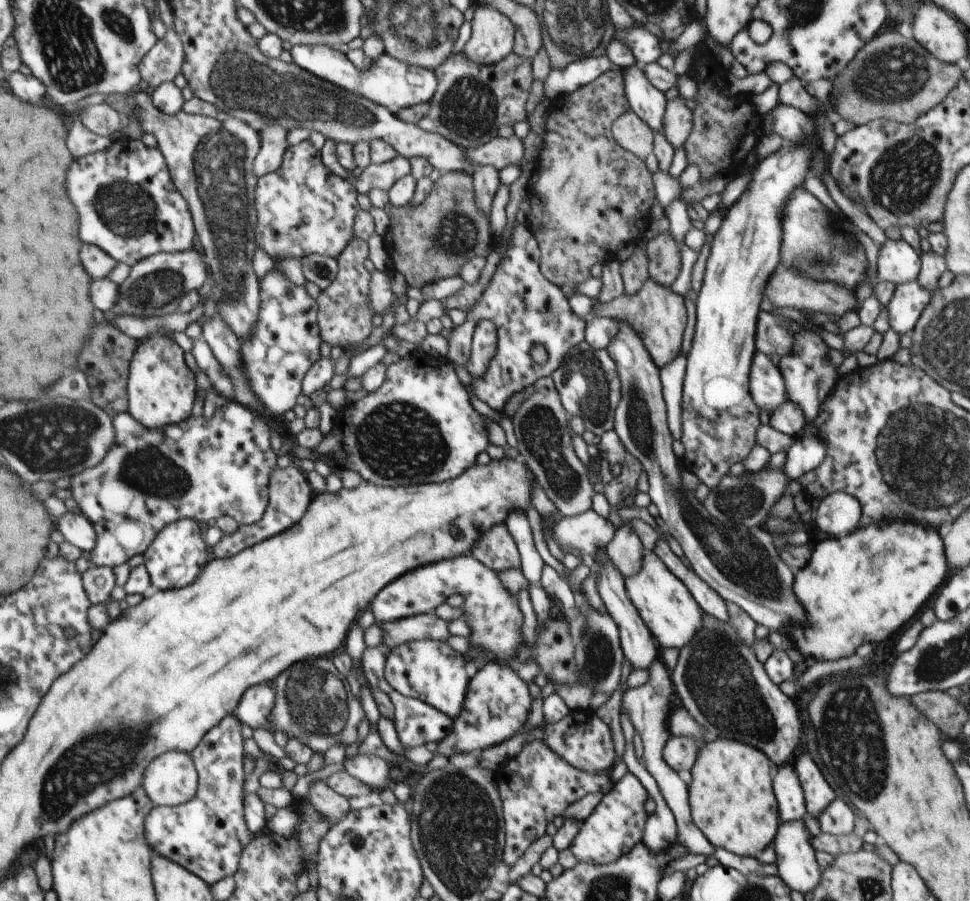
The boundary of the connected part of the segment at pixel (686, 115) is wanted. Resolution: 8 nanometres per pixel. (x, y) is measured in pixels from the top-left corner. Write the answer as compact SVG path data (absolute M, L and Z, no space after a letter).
M678 97L667 102L662 126L662 133L674 150L685 146L693 128L692 111L686 106L685 98Z

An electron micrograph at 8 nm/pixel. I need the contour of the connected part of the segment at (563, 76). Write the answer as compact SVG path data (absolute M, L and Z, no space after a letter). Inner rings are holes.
M606 55L599 58L594 56L580 58L568 64L564 69L551 68L548 77L544 80L544 96L552 100L558 96L575 92L613 68L620 69L614 66Z

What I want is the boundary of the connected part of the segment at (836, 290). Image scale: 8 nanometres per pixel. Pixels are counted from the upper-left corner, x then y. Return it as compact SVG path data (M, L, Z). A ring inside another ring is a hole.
M782 268L776 270L766 286L766 298L774 304L774 306L792 306L792 308L806 308L812 312L820 312L827 315L844 316L847 312L858 310L860 304L857 305L855 290L848 290L842 284L834 284L834 282L812 282L810 278L800 278L800 274Z

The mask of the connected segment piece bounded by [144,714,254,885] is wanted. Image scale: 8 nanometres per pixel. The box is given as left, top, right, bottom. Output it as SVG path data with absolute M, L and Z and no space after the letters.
M234 714L208 730L207 737L191 753L199 774L196 797L179 806L155 805L144 818L144 838L152 852L180 864L209 885L234 876L243 850L254 840L254 834L246 828L242 806L246 770L242 766L244 746L240 732L242 724Z

